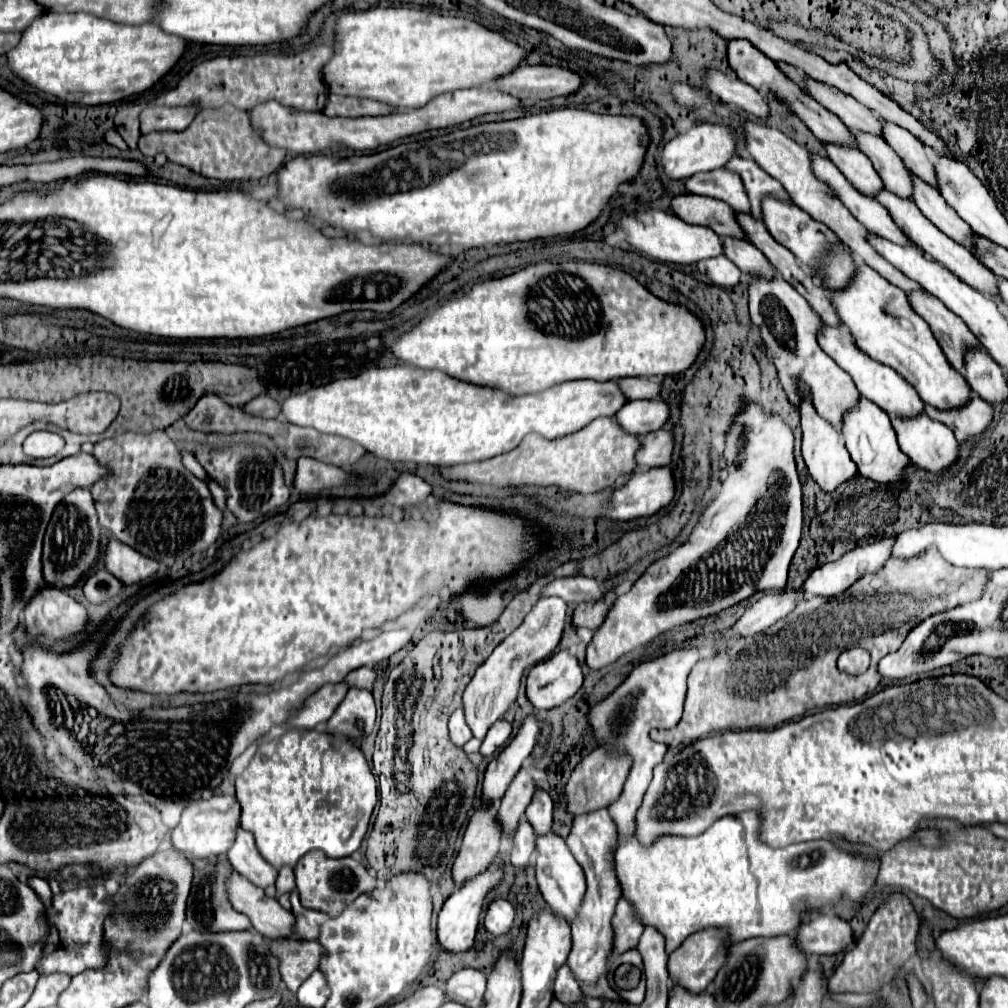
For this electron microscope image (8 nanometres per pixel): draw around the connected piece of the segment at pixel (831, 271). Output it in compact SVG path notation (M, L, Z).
M774 196L762 198L762 222L766 230L772 234L776 242L786 246L800 262L801 266L808 266L814 272L813 276L824 288L844 288L856 270L856 261L852 252L824 224L818 224L800 210L796 204L778 200Z

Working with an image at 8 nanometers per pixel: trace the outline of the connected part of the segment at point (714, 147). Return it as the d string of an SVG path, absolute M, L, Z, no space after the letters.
M696 124L688 132L672 138L664 146L660 166L668 180L680 180L680 178L694 176L698 172L710 172L722 168L728 162L728 158L732 158L734 154L736 154L736 136L730 128L716 126L716 124Z

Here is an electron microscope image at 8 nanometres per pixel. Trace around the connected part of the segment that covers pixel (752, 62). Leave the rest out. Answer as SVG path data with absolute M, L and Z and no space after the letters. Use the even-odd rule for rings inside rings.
M730 40L728 42L728 62L730 68L736 72L736 76L744 82L748 82L750 86L754 86L756 90L766 88L770 90L782 104L786 104L790 108L792 114L796 114L806 126L808 130L820 140L820 142L834 142L834 144L852 144L852 134L850 130L838 120L838 116L834 116L832 112L828 112L824 106L820 106L816 100L812 100L798 84L794 84L786 74L782 74L782 70L776 66L774 60L770 60L766 54L762 54L758 48L754 48L748 40Z

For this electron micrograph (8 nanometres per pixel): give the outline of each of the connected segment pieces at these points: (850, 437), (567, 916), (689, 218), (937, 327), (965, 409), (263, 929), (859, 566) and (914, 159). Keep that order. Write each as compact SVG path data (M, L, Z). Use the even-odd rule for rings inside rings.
M860 396L858 402L850 410L846 410L840 432L846 440L846 448L854 460L854 464L858 466L858 472L862 476L866 476L874 482L880 482L880 484L900 486L902 470L908 466L910 460L908 460L908 456L902 454L900 446L896 442L896 432L890 424L890 418L878 404Z
M552 832L552 836L538 838L536 850L538 850L536 880L538 880L538 886L540 886L544 900L548 902L548 906L552 908L554 914L562 916L568 922L574 922L578 908L582 906L582 900L586 894L586 880L584 880L584 872L582 872L580 864L574 860L566 842L562 838L558 838L554 832Z
M678 194L672 198L672 212L688 224L708 226L720 236L744 238L734 220L734 210L720 200L698 194Z
M910 290L906 292L906 298L912 310L930 326L950 366L956 372L964 372L964 344L978 344L964 320L952 314L936 296L928 294L926 290Z
M972 394L970 400L960 408L940 410L930 404L924 404L924 412L932 416L932 420L940 420L942 424L946 424L954 432L958 442L980 436L992 420L992 406L976 394Z
M232 870L232 874L226 878L226 896L238 912L250 918L254 930L262 936L292 936L294 914L284 910L276 898L268 898L264 888L256 888L256 884L236 870Z
M884 538L874 544L858 546L844 554L840 560L818 566L806 578L802 592L804 598L810 596L826 596L836 598L844 590L848 590L860 576L866 572L876 572L882 568L884 560L888 560L888 548L892 548L894 538Z
M882 120L882 138L888 142L888 146L902 158L908 170L916 172L922 180L928 184L936 186L936 174L934 174L934 164L930 158L930 152L924 148L924 144L912 136L906 128L892 124L888 120Z

